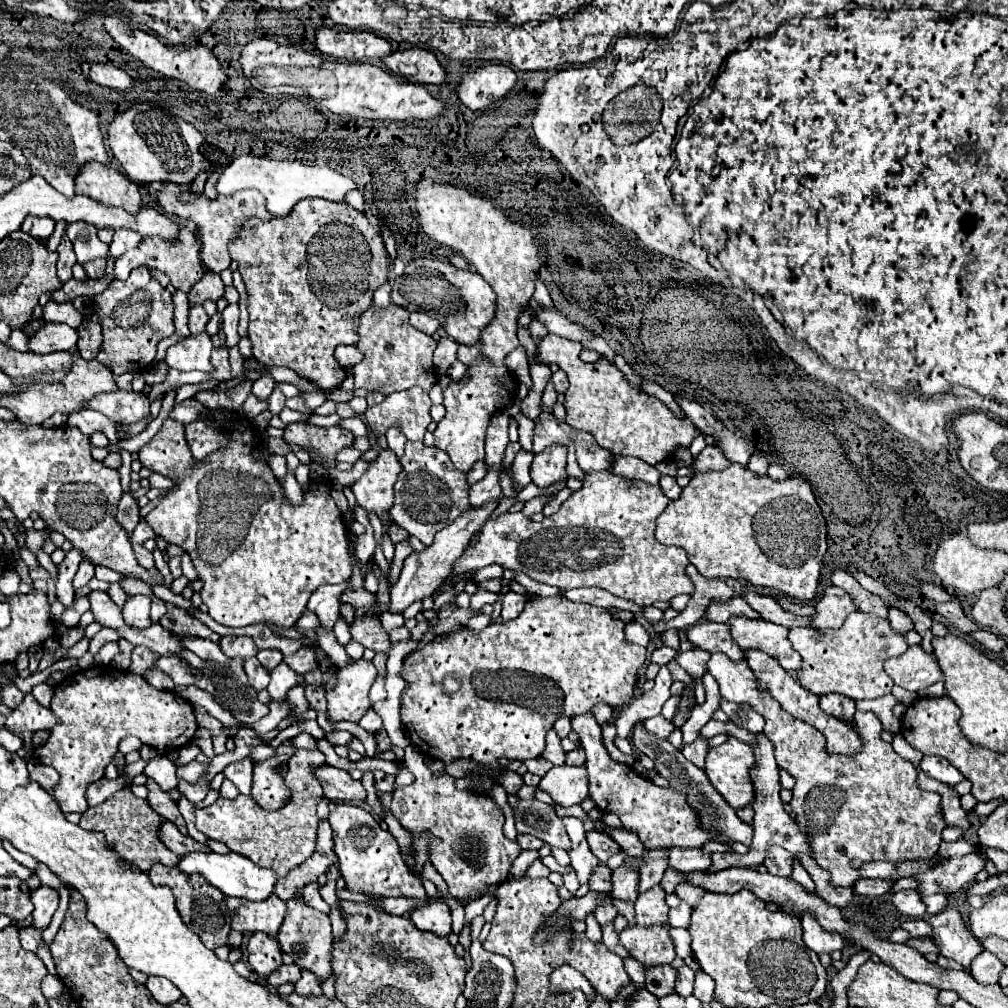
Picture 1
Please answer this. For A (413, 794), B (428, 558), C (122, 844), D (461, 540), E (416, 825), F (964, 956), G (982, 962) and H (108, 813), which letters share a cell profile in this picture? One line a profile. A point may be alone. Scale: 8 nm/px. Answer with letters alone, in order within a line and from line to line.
A E
B D
C H
F
G

